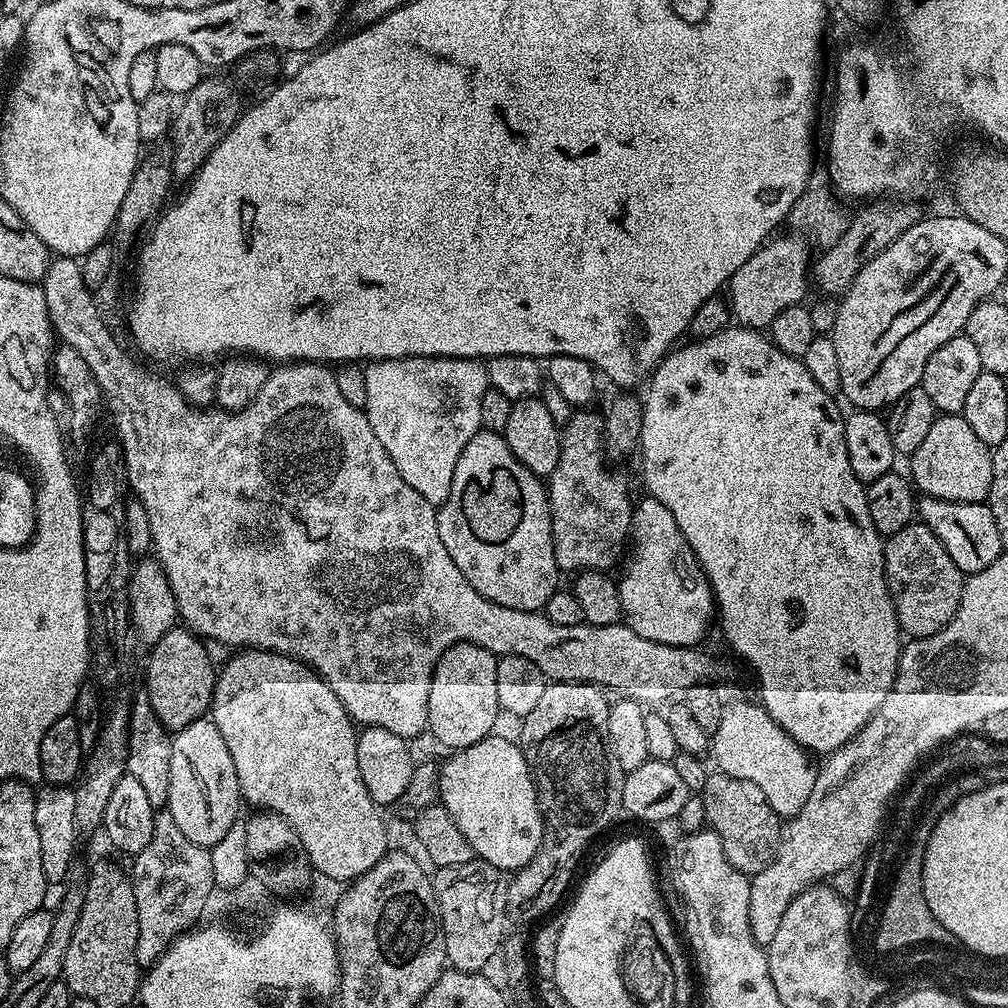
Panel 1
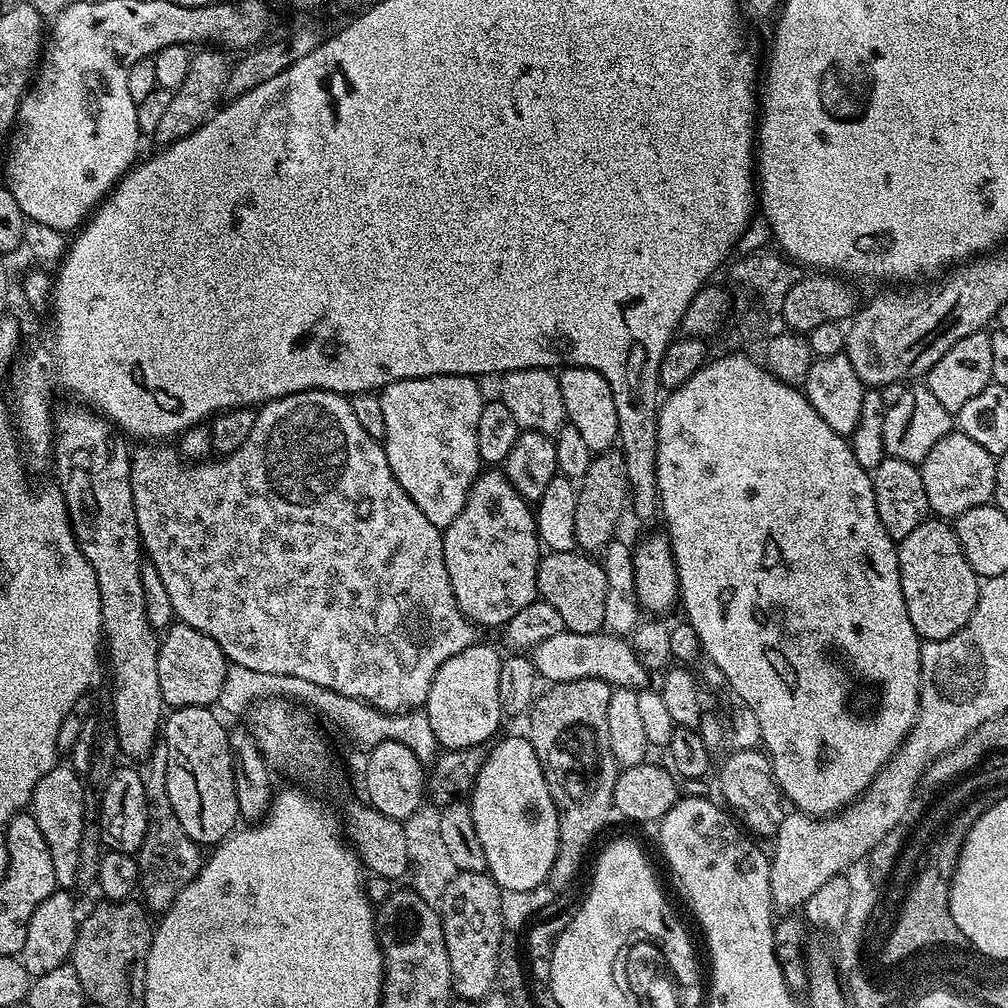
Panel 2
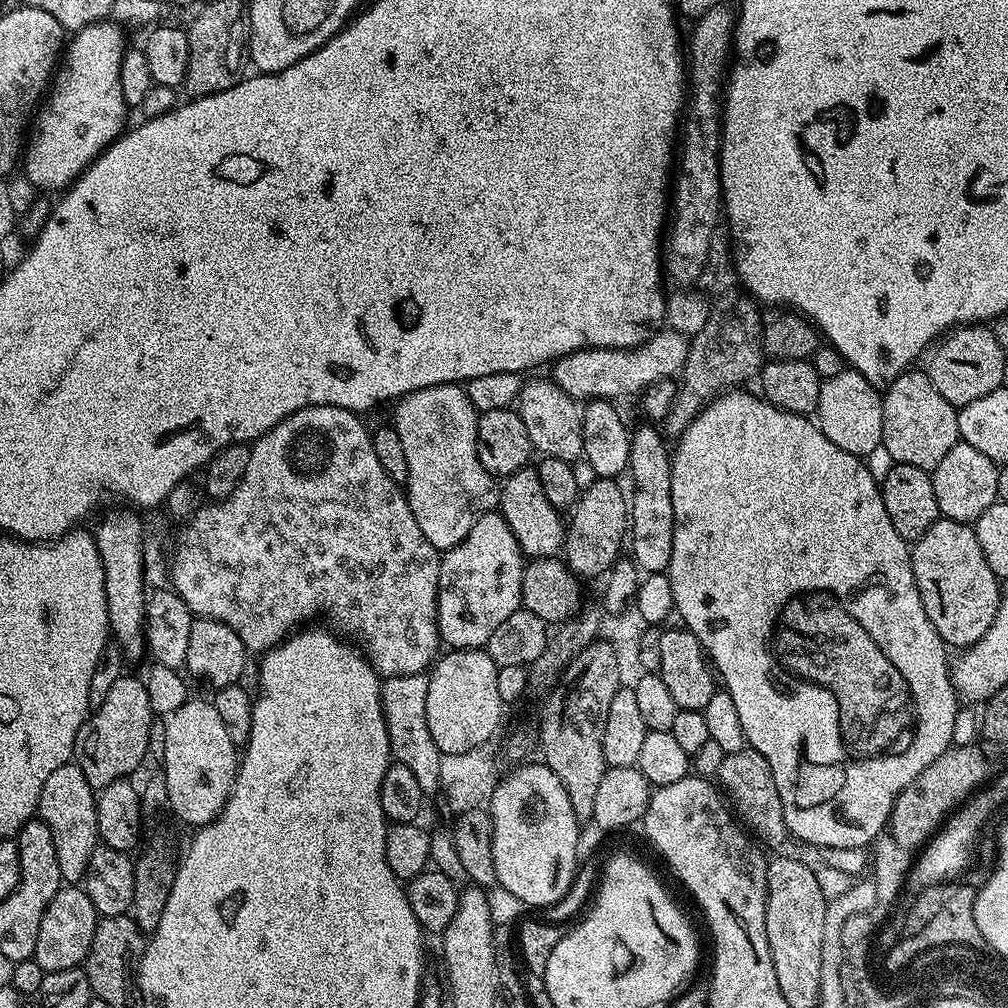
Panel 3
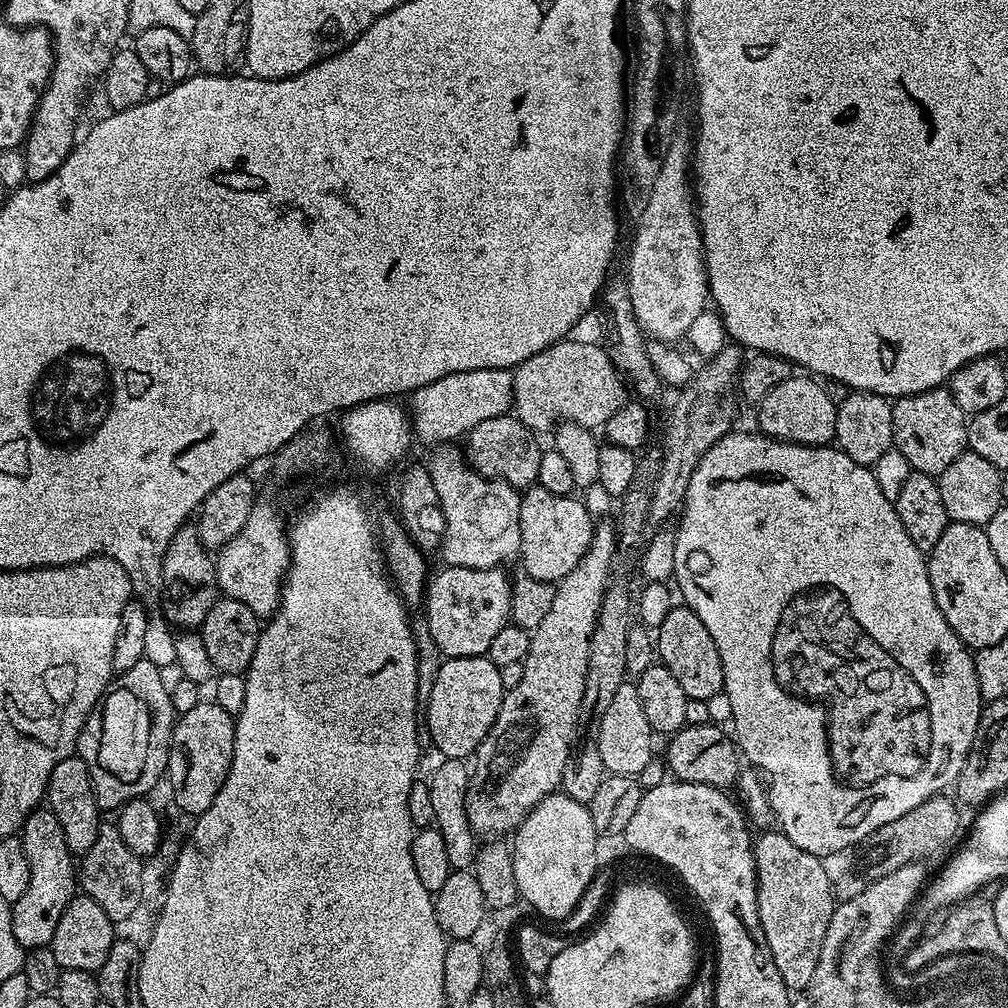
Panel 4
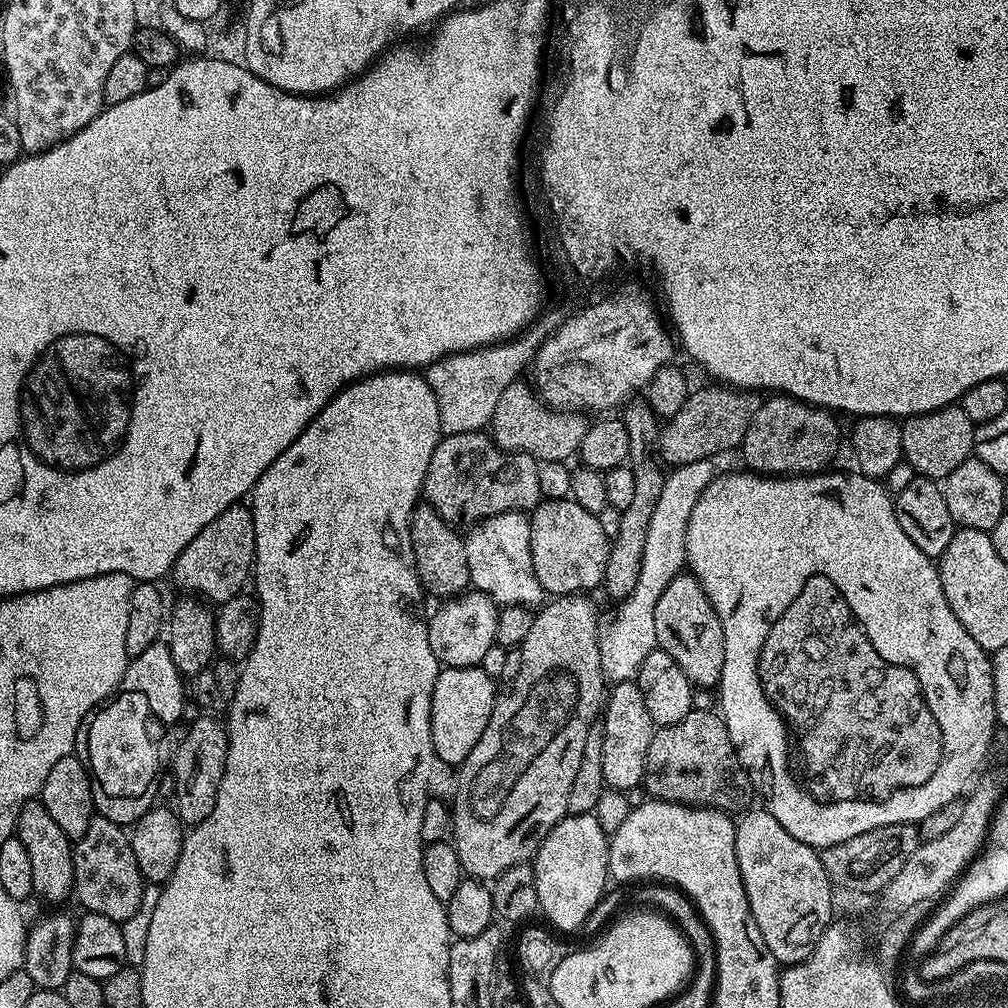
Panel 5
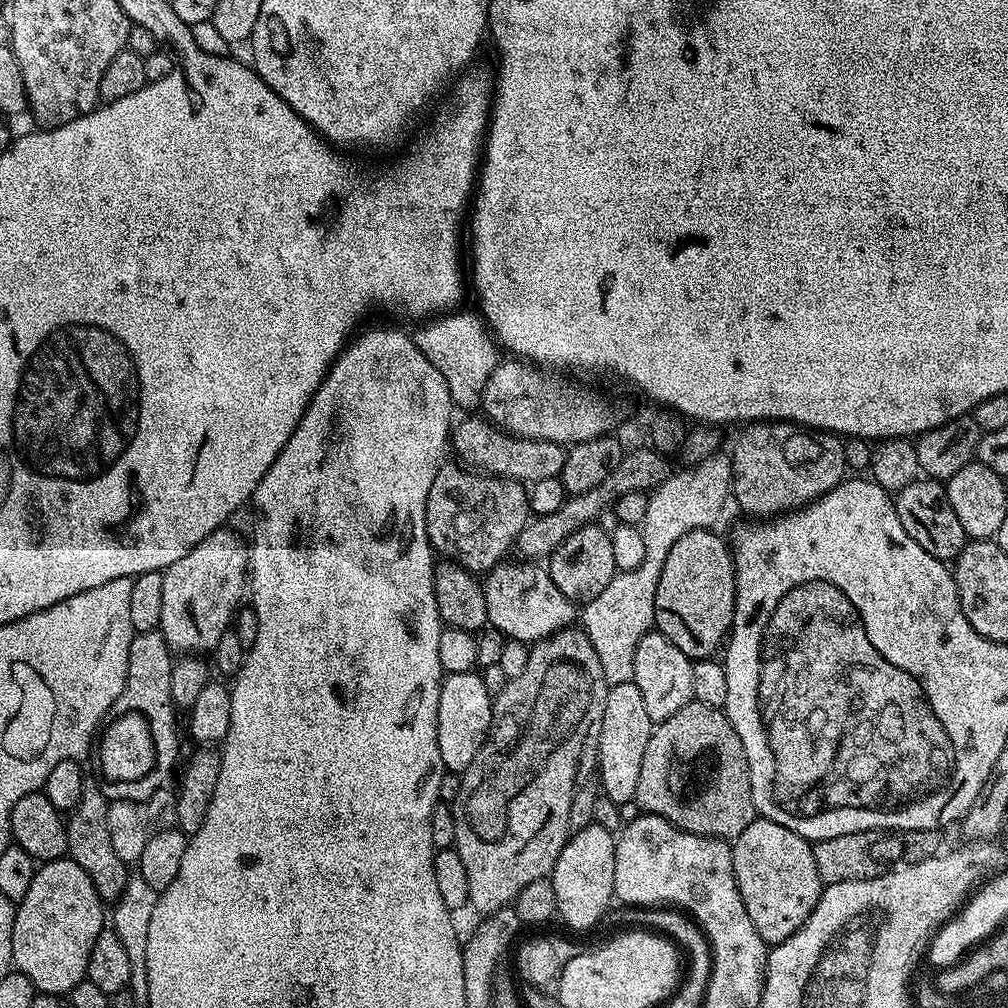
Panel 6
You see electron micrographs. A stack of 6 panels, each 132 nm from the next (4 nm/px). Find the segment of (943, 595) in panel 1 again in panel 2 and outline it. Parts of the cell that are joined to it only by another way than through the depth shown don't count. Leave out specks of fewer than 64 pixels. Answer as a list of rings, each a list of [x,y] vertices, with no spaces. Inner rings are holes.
[[[944,518],[923,520],[916,529],[910,530],[910,534],[906,534],[906,538],[898,541],[896,553],[898,574],[902,582],[902,598],[906,598],[910,622],[914,622],[914,630],[920,635],[921,641],[945,640],[958,634],[958,630],[962,630],[962,626],[970,622],[970,614],[974,614],[982,580],[970,566],[960,540],[956,537],[955,527]]]

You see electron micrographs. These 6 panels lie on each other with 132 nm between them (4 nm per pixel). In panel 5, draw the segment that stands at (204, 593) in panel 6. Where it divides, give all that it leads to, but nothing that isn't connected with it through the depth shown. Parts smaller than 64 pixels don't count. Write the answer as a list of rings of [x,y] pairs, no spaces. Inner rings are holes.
[[[243,503],[231,504],[222,510],[222,514],[218,514],[218,518],[214,518],[214,522],[210,522],[210,526],[202,529],[198,538],[194,538],[194,542],[190,542],[182,554],[178,554],[170,580],[181,588],[181,593],[203,598],[219,606],[245,591],[244,583],[247,580],[249,583],[253,575],[255,559],[256,543],[251,507]]]

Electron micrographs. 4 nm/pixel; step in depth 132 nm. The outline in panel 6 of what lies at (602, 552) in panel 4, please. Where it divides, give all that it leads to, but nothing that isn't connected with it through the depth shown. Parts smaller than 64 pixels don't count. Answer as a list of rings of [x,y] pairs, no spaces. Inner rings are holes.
[[[569,626],[562,632],[555,632],[544,640],[537,640],[528,649],[526,658],[526,670],[518,674],[518,678],[509,680],[502,691],[495,693],[492,706],[492,725],[488,731],[486,742],[482,750],[470,762],[470,766],[459,777],[460,789],[456,792],[456,800],[451,801],[452,813],[454,814],[454,834],[456,843],[454,851],[462,858],[462,866],[466,866],[466,882],[470,882],[470,894],[468,895],[469,905],[482,912],[489,914],[496,912],[499,908],[507,908],[515,901],[516,896],[530,882],[538,882],[545,879],[551,873],[558,854],[562,854],[562,846],[567,842],[570,835],[568,823],[570,822],[570,806],[574,802],[574,794],[581,783],[593,775],[597,767],[596,751],[598,750],[598,738],[602,730],[602,710],[606,710],[606,694],[609,685],[603,677],[602,665],[598,660],[598,653],[583,627]]]

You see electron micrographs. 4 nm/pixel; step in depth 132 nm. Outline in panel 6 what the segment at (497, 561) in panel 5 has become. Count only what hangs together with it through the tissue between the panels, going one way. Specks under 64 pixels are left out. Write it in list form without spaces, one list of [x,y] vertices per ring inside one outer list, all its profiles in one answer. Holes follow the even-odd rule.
[[[501,562],[487,573],[482,587],[485,594],[488,624],[509,640],[535,642],[555,632],[562,632],[577,619],[578,608],[554,586],[547,567],[536,562],[508,564]],[[488,580],[488,581],[486,581]],[[577,608],[577,610],[576,610]],[[574,619],[574,620],[572,620]]]

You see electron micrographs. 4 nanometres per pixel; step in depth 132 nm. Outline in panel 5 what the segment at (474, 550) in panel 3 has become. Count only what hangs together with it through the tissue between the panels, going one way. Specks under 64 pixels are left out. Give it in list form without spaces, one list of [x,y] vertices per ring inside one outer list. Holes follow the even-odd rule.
[[[475,590],[461,592],[445,599],[436,613],[427,617],[430,650],[445,668],[475,668],[486,658],[486,650],[496,643],[496,614],[498,605],[486,594]]]

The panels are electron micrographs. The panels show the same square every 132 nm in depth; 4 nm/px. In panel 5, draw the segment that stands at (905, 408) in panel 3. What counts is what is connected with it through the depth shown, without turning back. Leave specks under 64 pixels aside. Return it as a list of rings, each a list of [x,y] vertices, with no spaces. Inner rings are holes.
[[[959,406],[939,408],[926,414],[907,417],[901,423],[904,460],[913,468],[917,477],[942,482],[950,470],[958,470],[962,462],[973,455],[972,439],[976,433],[973,422]]]

